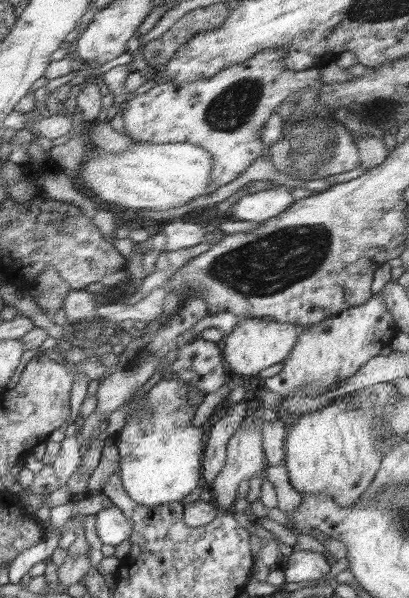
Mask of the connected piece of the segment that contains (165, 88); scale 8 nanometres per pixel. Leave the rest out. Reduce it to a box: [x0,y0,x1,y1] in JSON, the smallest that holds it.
[100,49,319,195]

